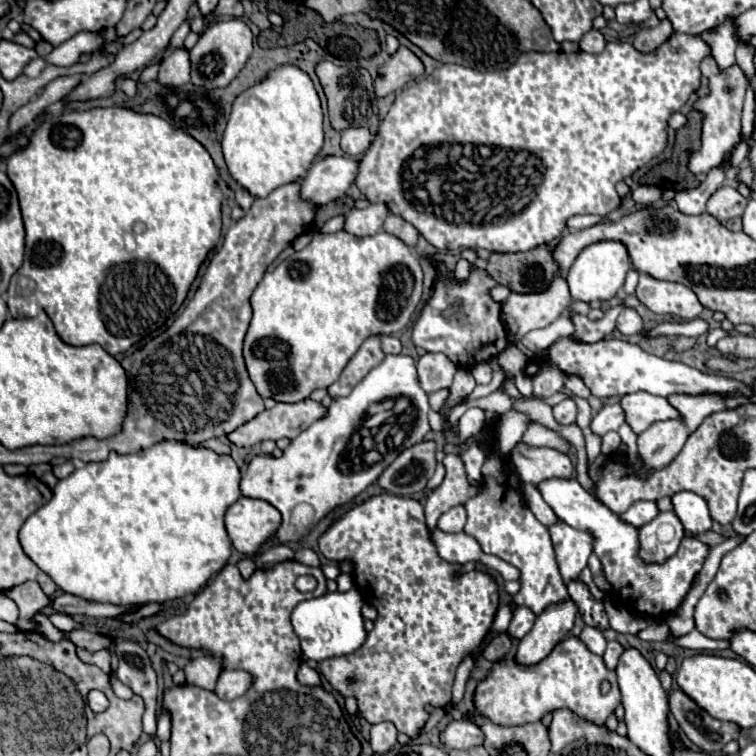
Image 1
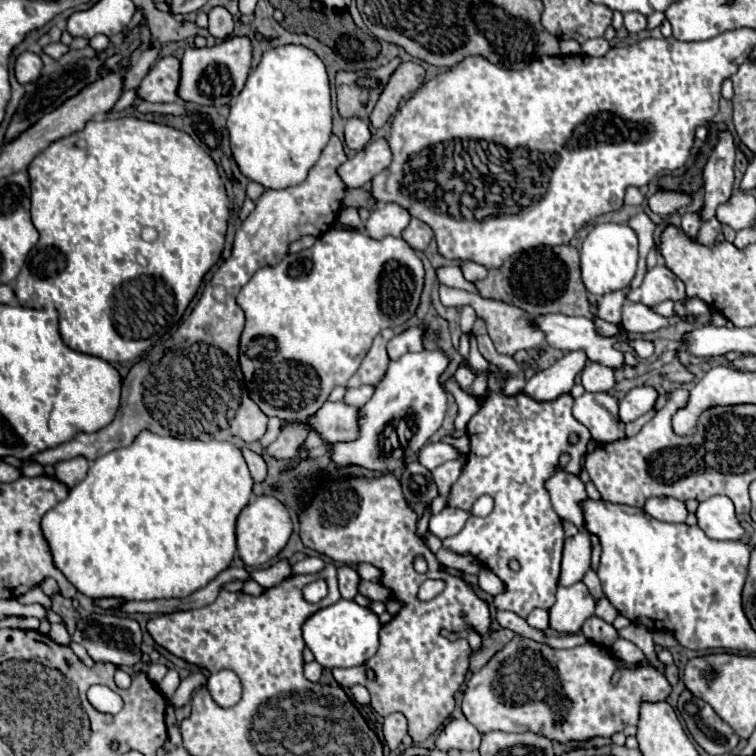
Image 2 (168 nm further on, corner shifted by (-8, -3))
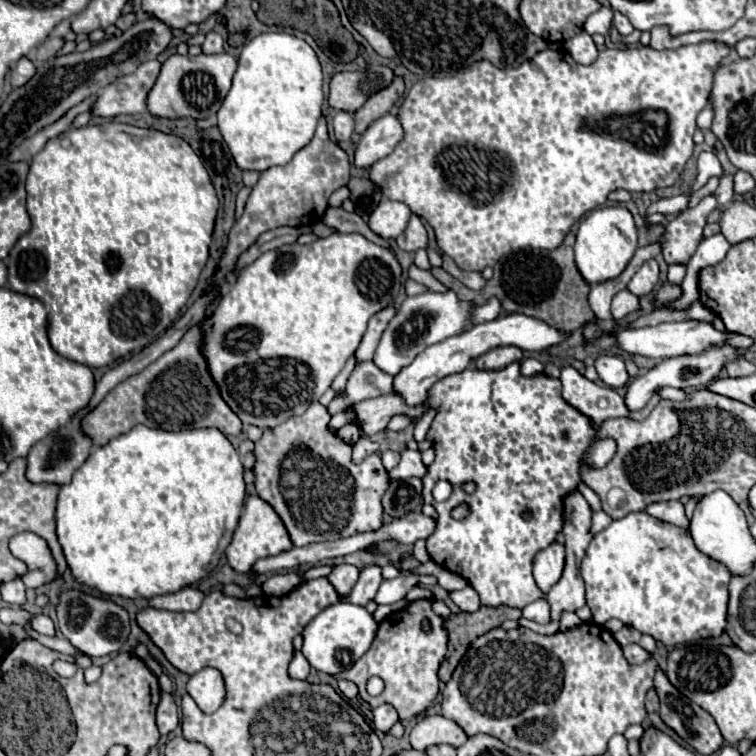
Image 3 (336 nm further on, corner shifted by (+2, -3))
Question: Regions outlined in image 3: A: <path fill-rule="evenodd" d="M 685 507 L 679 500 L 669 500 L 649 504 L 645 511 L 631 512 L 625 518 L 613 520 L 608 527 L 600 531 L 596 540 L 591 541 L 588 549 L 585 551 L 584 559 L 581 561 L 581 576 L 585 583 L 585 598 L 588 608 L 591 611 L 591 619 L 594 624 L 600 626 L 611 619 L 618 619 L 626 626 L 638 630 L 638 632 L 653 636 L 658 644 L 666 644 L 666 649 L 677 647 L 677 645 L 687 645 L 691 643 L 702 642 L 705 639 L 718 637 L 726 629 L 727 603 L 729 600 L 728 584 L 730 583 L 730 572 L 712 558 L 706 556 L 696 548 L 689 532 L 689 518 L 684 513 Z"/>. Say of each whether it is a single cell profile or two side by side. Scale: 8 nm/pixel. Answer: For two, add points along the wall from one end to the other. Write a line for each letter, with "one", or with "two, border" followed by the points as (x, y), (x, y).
A: two, border (645, 512), (663, 521), (688, 529)

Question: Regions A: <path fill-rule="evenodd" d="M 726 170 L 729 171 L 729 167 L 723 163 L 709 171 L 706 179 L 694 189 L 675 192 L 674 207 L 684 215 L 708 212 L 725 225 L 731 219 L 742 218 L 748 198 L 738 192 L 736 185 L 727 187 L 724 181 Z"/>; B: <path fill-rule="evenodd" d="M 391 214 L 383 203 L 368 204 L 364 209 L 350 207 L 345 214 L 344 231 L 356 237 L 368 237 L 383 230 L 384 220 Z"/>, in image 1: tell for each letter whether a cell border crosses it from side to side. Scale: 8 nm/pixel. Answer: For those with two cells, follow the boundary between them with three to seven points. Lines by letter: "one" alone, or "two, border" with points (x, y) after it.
A: two, border (725, 184), (721, 185), (707, 199), (706, 211)
B: one

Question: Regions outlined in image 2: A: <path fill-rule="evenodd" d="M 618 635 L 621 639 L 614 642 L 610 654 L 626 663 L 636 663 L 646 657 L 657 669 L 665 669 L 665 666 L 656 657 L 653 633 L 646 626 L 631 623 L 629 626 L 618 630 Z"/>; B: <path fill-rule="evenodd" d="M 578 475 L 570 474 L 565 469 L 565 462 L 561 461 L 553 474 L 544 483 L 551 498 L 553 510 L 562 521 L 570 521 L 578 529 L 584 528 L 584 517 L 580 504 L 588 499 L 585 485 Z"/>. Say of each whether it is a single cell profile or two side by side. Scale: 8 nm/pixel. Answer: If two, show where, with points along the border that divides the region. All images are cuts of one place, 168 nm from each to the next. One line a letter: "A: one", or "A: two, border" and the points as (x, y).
A: two, border (621, 639), (625, 638), (631, 641), (645, 656)
B: one

